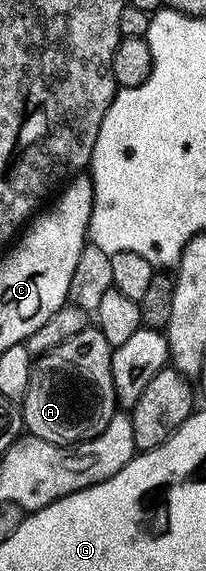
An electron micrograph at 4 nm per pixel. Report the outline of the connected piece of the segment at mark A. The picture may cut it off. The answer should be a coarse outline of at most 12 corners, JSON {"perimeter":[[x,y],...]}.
{"perimeter":[[90,324],[39,355],[24,430],[59,446],[118,412],[112,352]]}

